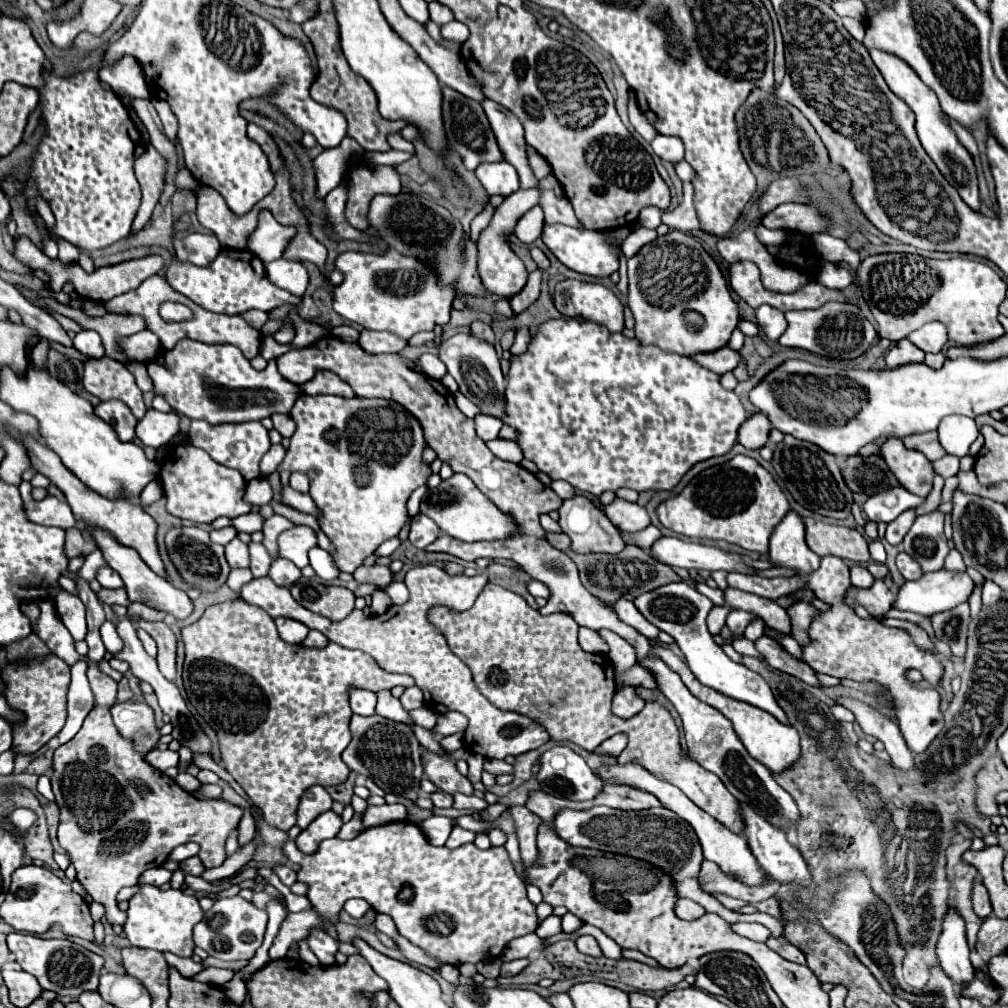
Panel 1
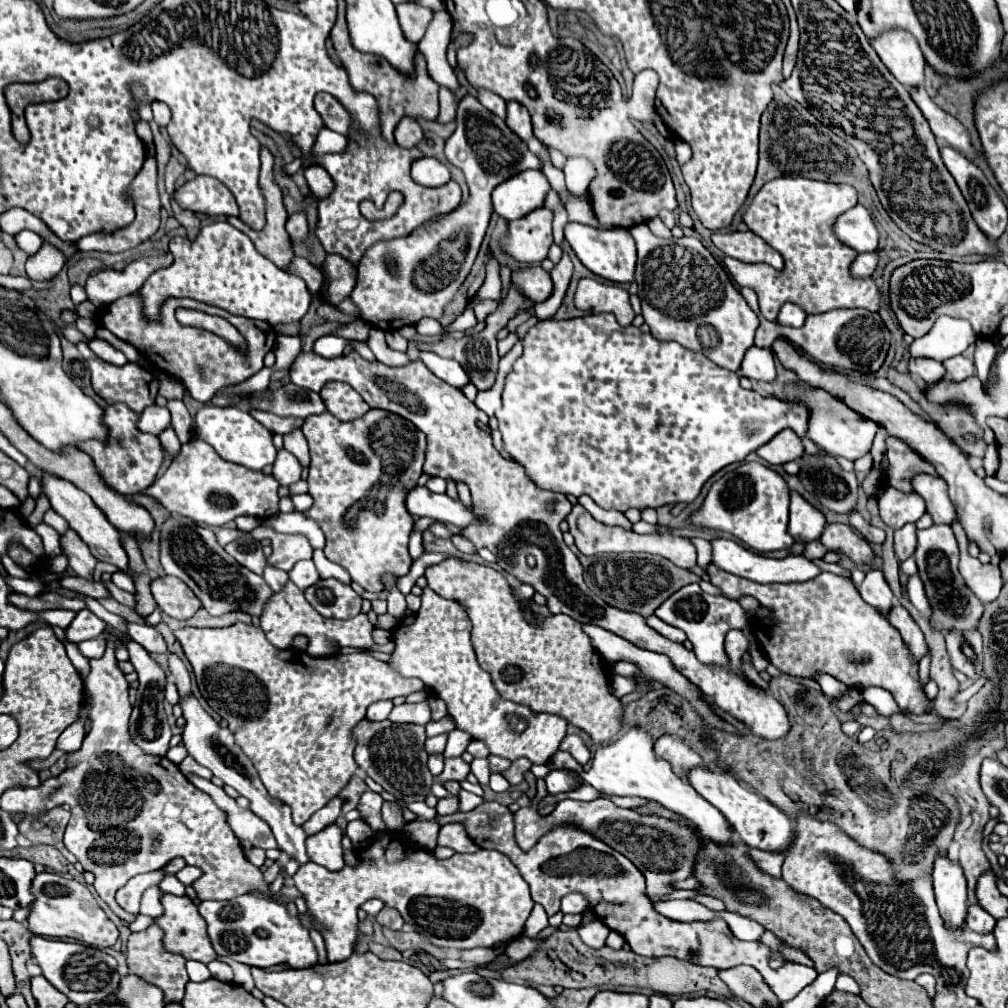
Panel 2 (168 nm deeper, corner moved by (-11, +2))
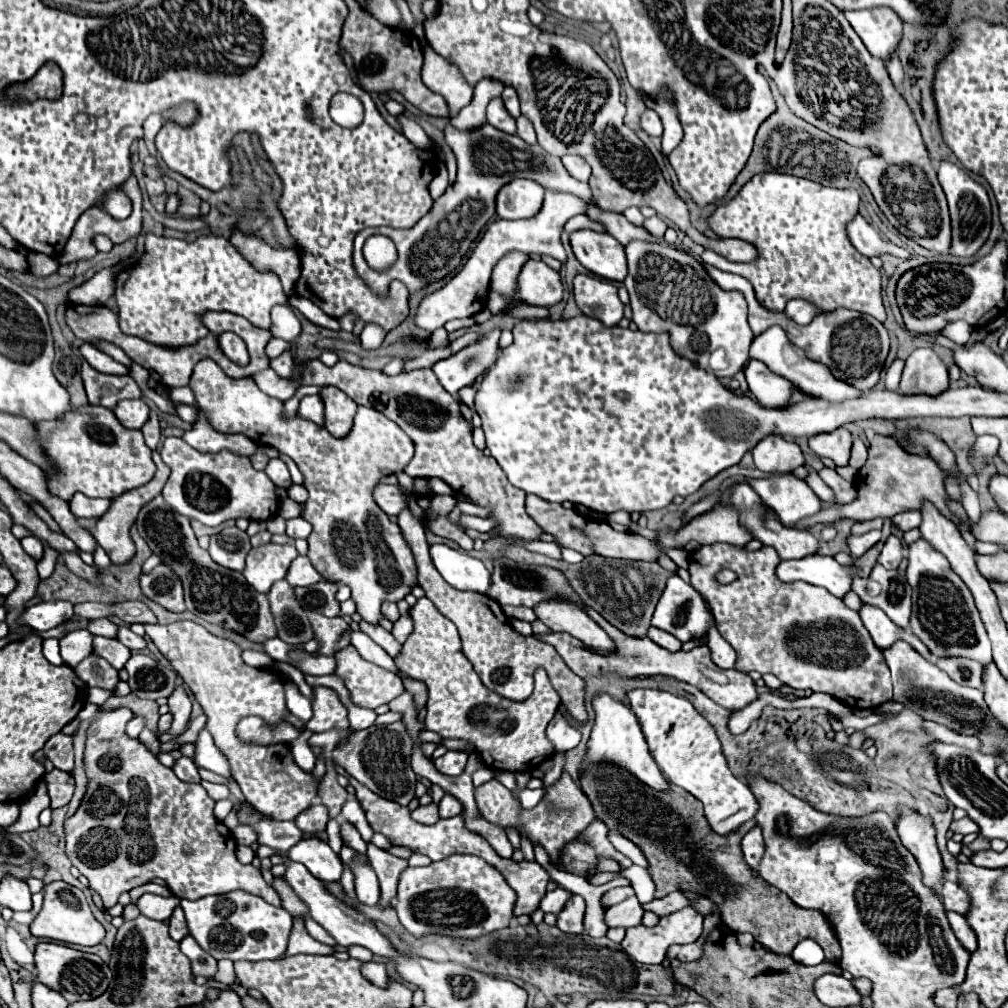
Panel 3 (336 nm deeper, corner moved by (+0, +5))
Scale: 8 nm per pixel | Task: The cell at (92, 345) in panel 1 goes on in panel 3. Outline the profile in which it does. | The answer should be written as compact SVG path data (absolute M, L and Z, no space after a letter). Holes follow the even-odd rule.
M83 344L79 350L81 350L81 356L83 356L97 372L115 374L115 376L125 376L125 374L129 374L129 370L127 370L123 364L115 362L111 356L107 356L105 352L101 352L99 348L95 348L95 346L91 346L91 344Z

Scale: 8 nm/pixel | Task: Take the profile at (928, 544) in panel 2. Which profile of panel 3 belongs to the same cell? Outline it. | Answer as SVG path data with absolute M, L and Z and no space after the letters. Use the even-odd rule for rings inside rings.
M923 538L909 546L907 582L913 588L913 612L911 630L929 648L935 658L969 658L983 666L991 662L991 642L979 622L979 612L963 580L947 566L947 558L937 550L931 550Z

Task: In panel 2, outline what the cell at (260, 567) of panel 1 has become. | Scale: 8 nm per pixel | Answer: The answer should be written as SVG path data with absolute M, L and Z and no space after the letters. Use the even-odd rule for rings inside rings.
M266 565L266 569L264 569L264 581L268 583L268 587L272 589L272 591L278 591L278 589L282 589L282 585L288 581L288 573L286 571L282 571L282 569L278 569L278 567L274 567L274 565Z

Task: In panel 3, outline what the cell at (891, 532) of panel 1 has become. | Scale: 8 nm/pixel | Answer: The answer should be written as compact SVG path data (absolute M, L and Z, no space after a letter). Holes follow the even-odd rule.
M889 536L885 546L883 546L883 552L879 554L879 564L885 566L887 570L895 570L899 566L903 558L903 544L897 536Z

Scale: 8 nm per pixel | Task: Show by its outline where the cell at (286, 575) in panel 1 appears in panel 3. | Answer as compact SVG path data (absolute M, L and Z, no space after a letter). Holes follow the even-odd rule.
M297 556L295 562L291 564L291 570L287 572L285 578L293 588L297 586L311 586L317 584L319 580L323 580L323 576L313 568L313 564L309 562L307 556Z

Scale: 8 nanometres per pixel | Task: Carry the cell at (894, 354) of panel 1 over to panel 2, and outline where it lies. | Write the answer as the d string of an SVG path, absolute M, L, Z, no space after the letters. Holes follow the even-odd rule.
M910 357L908 359L908 371L914 371L922 381L938 381L946 373L942 363L928 359L928 357Z

